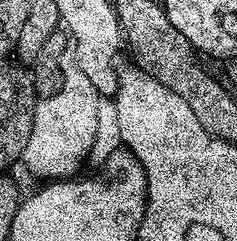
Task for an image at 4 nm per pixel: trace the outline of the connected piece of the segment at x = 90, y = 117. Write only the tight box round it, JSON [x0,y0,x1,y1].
[21,46,100,182]

